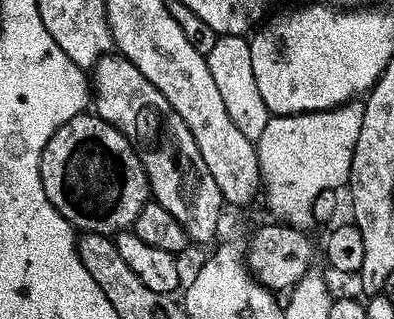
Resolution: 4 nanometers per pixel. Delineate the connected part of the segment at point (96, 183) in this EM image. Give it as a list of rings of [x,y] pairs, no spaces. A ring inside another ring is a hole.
[[[94,112],[77,114],[54,130],[41,153],[40,178],[49,202],[75,229],[82,232],[112,236],[129,229],[141,208],[151,199],[149,180],[134,145],[116,127]]]

